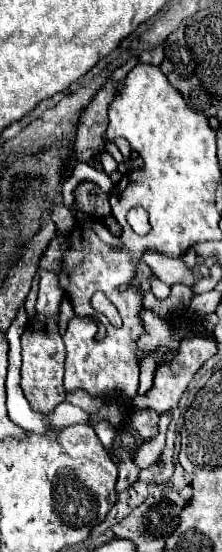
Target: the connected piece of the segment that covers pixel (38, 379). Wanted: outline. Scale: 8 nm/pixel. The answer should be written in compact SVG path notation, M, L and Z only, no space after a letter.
M41 271L41 289L35 305L35 315L29 318L25 331L21 336L21 389L25 393L25 399L29 401L33 411L39 411L41 415L53 413L53 409L65 401L67 391L63 387L63 361L65 361L65 345L61 341L61 335L57 323L59 323L59 303L65 295L65 291L59 285L57 273Z

